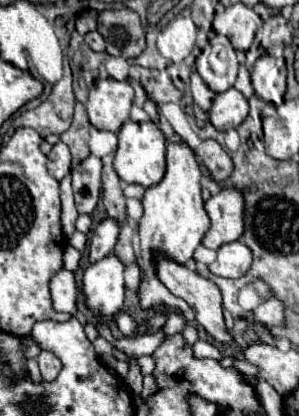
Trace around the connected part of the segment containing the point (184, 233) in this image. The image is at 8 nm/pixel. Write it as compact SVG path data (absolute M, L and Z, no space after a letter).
M185 143L179 145L167 145L167 171L159 185L149 187L141 199L143 203L143 217L139 219L139 237L141 237L141 285L139 285L139 305L141 309L153 309L153 307L167 307L177 313L184 313L190 309L183 299L177 299L157 277L155 273L155 261L157 255L165 255L167 259L187 265L189 259L193 259L193 251L201 245L205 233L209 231L209 215L205 211L203 199L201 199L201 171L195 159L193 149L189 149Z

